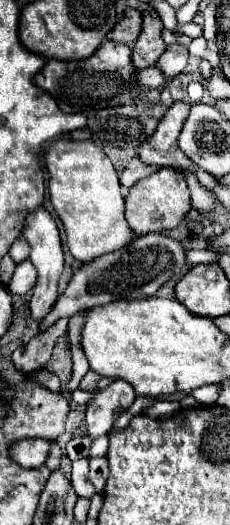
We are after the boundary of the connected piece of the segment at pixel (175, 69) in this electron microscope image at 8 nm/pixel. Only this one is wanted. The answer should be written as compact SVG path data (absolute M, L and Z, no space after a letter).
M171 44L165 48L165 52L161 54L161 58L157 60L157 68L165 74L165 78L173 78L179 72L183 72L185 64L187 64L187 48L181 44Z

